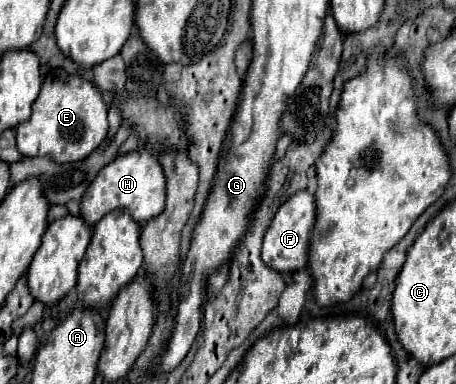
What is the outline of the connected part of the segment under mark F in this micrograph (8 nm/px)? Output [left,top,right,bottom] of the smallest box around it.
[262,190,316,272]

